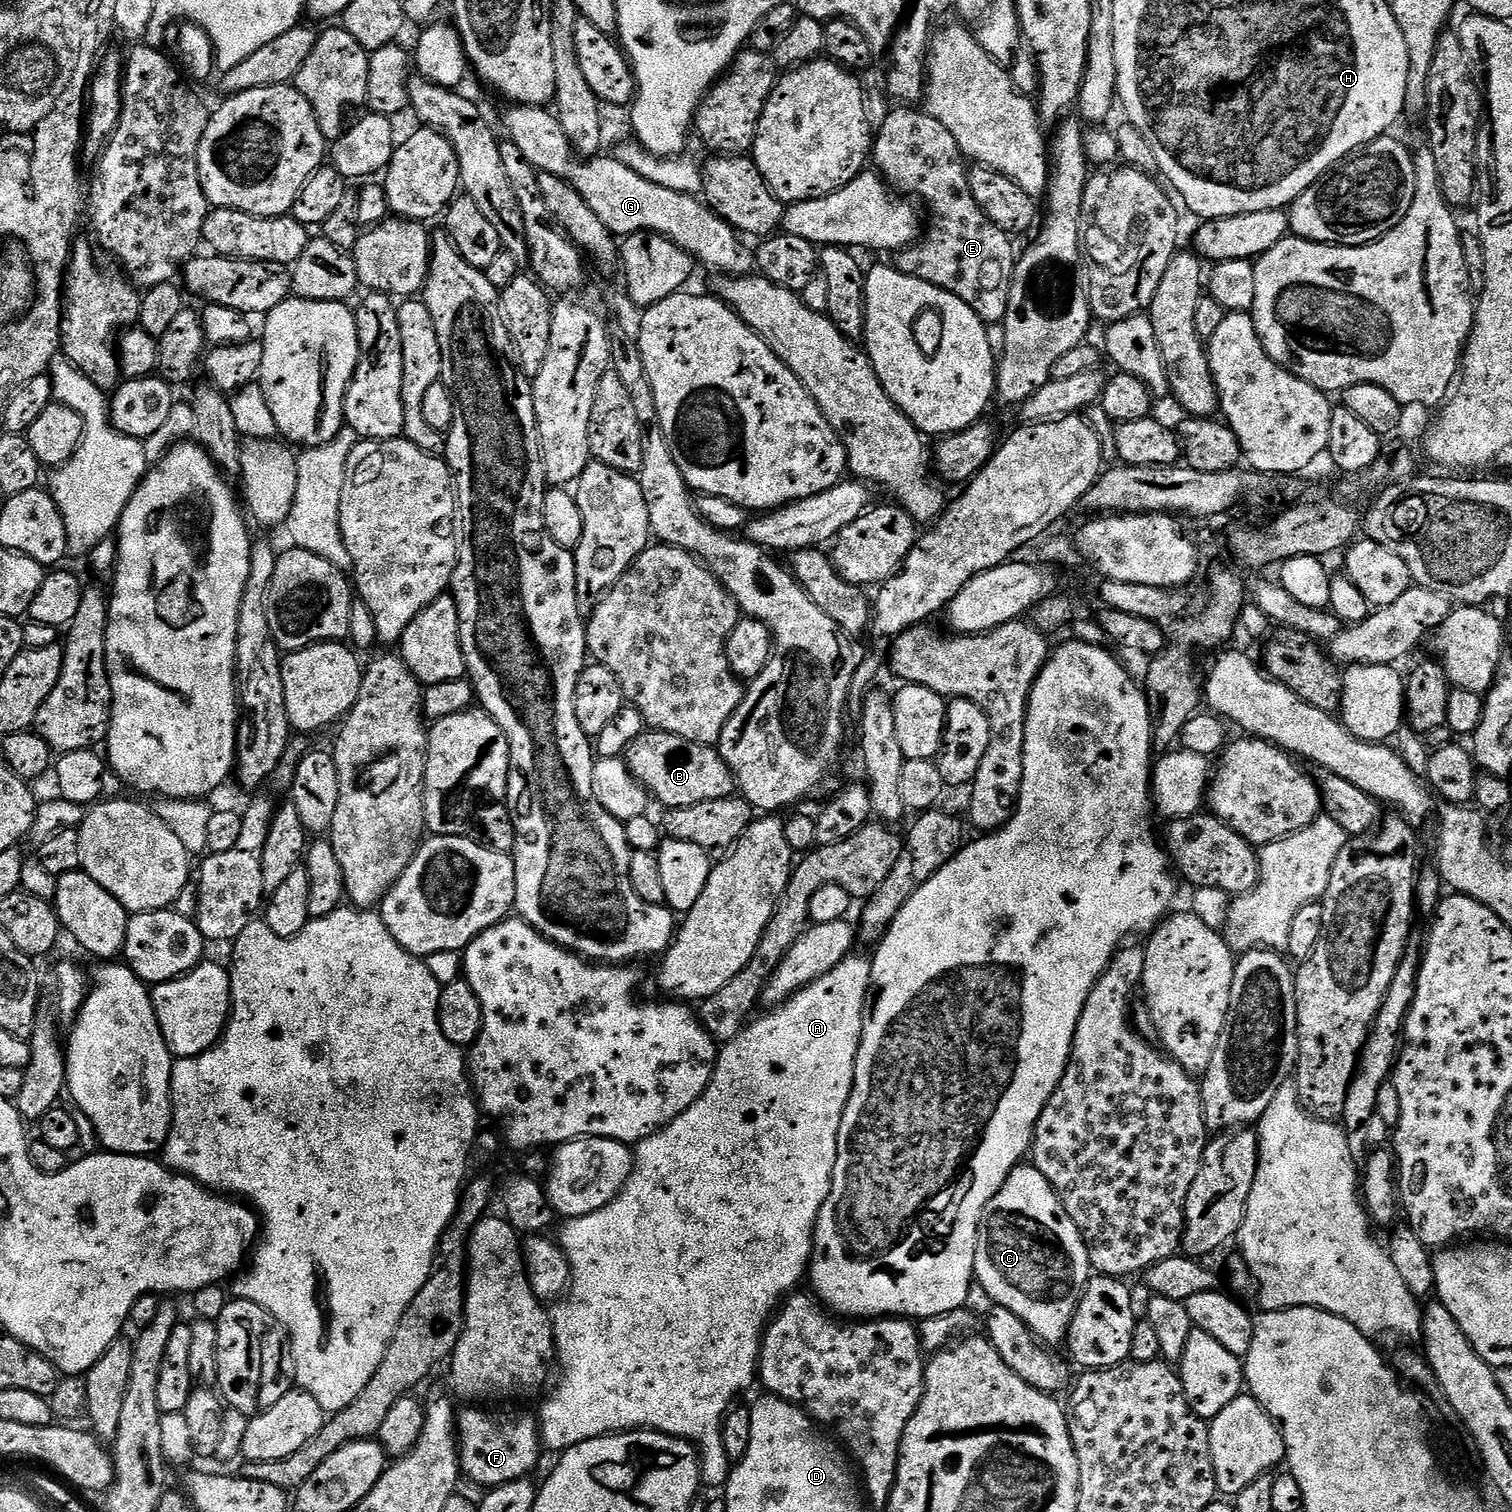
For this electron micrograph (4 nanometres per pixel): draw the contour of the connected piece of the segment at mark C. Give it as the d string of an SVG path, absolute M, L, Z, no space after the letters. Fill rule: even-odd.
M1017 1166L1006 1178L1004 1185L1000 1187L994 1194L994 1198L990 1198L990 1202L984 1211L984 1218L980 1222L980 1240L976 1243L976 1274L975 1279L984 1287L984 1292L999 1307L1008 1308L1014 1314L1018 1314L1018 1318L1022 1318L1022 1322L1027 1324L1028 1329L1032 1331L1032 1335L1037 1340L1048 1346L1056 1346L1056 1343L1063 1341L1068 1334L1068 1326L1072 1323L1072 1318L1076 1314L1080 1294L1087 1286L1090 1279L1090 1261L1088 1258L1088 1244L1084 1240L1084 1235L1078 1230L1078 1226L1074 1222L1074 1218L1070 1218L1070 1214L1064 1208L1064 1203L1060 1201L1057 1192L1052 1189L1052 1184L1044 1177L1041 1172L1034 1166Z

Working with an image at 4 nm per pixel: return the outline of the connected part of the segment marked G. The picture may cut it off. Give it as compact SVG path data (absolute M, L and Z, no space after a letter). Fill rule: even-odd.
M512 104L504 112L504 128L508 131L507 139L512 141L514 146L518 146L522 158L529 163L529 166L534 168L537 173L554 174L572 184L574 190L578 190L578 194L582 194L582 198L586 198L586 202L598 214L598 218L602 218L602 222L606 222L606 226L614 236L623 238L623 236L632 236L635 232L665 236L667 240L673 240L683 252L687 252L699 263L701 260L706 267L717 268L720 272L729 272L732 276L746 275L745 277L747 277L755 269L755 251L751 247L748 249L743 244L745 241L742 239L741 233L730 227L721 216L716 215L703 199L687 196L678 190L666 190L666 186L654 186L654 182L646 182L646 178L642 178L642 174L634 174L634 170L630 170L630 166L622 166L622 162L612 154L578 158L578 152L573 147L559 115L555 111L535 104Z

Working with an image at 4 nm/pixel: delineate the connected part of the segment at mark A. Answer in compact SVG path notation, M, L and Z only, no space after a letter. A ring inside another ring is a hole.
M853 954L845 958L838 966L834 966L827 974L817 978L812 984L806 985L792 999L787 1000L783 1006L777 1007L769 1016L764 1016L761 1020L753 1019L751 1023L745 1027L743 1032L739 1032L736 1037L727 1041L719 1049L716 1057L716 1062L712 1070L712 1081L708 1084L708 1089L701 1094L698 1102L694 1102L694 1106L690 1106L690 1110L686 1110L678 1118L674 1118L674 1122L670 1122L665 1128L660 1129L652 1136L647 1136L645 1140L639 1141L634 1148L634 1163L632 1173L626 1182L626 1186L620 1191L619 1196L610 1201L606 1206L602 1206L602 1210L594 1210L594 1214L586 1214L585 1216L573 1216L567 1221L568 1224L561 1230L558 1235L558 1243L563 1248L568 1256L568 1265L572 1268L572 1282L570 1291L555 1305L556 1309L551 1309L550 1319L554 1325L554 1335L556 1338L556 1355L558 1357L558 1380L560 1376L560 1385L556 1388L556 1393L549 1398L544 1404L544 1409L538 1412L540 1421L540 1438L545 1449L548 1448L555 1454L563 1454L569 1448L578 1446L587 1440L593 1440L599 1436L610 1436L618 1432L630 1432L633 1430L651 1430L654 1432L664 1432L667 1436L678 1436L681 1440L691 1440L693 1444L698 1446L698 1455L700 1458L700 1466L702 1469L702 1480L705 1485L708 1484L717 1490L723 1489L728 1483L728 1474L730 1471L730 1461L726 1454L726 1446L722 1446L722 1434L720 1427L724 1424L724 1416L728 1409L733 1407L736 1395L743 1388L748 1388L758 1376L758 1363L760 1361L760 1342L764 1334L765 1328L768 1326L768 1321L773 1319L774 1313L779 1309L782 1301L793 1291L792 1288L800 1279L805 1279L806 1273L810 1268L810 1261L814 1255L814 1245L812 1239L816 1233L816 1223L820 1217L822 1206L826 1202L826 1198L830 1194L830 1186L834 1178L834 1162L838 1158L838 1130L842 1126L842 1114L846 1110L846 1102L852 1093L852 1083L854 1082L854 1070L856 1069L856 1055L858 1054L858 1046L862 1038L862 1026L864 1025L864 1009L870 1000L870 985L872 983L872 961L866 955L859 956Z

